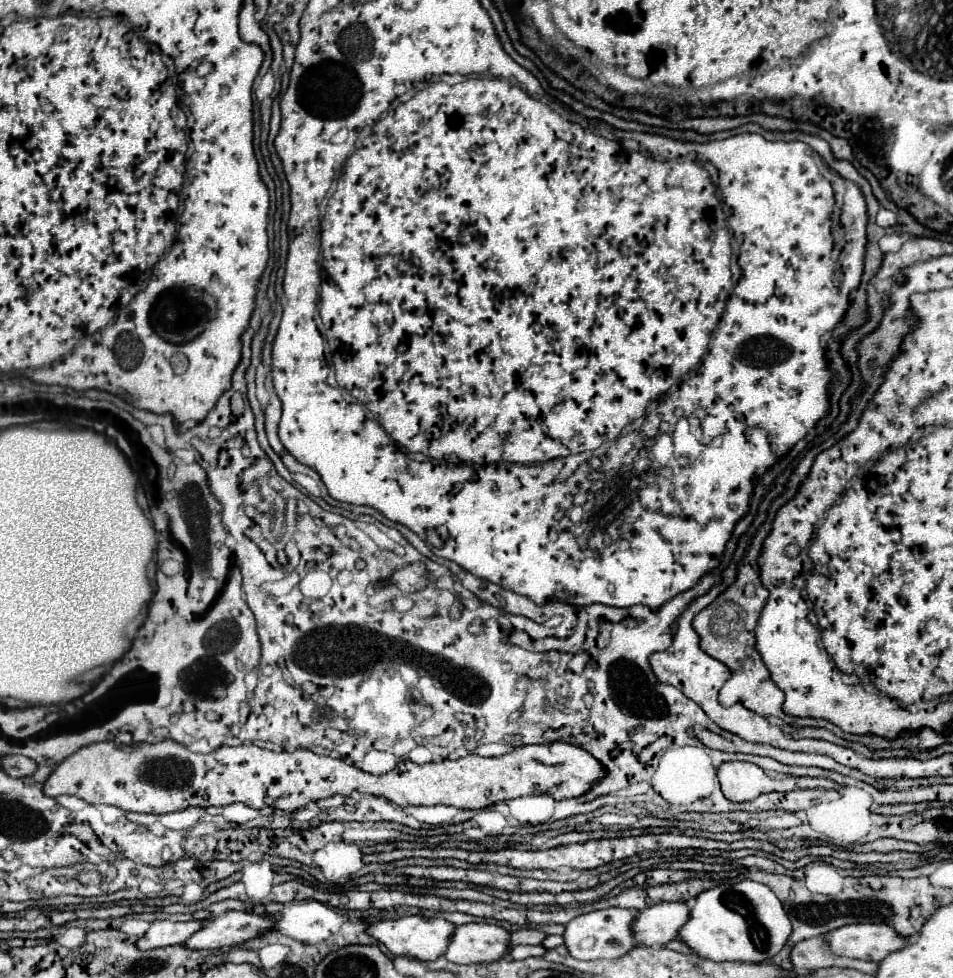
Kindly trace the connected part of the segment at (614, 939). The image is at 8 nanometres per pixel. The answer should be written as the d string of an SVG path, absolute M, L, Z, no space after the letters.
M622 907L584 913L566 925L562 935L564 945L574 959L602 959L602 957L616 959L634 947L634 937L630 927L630 923L634 921L634 915L636 913L632 909L622 909Z

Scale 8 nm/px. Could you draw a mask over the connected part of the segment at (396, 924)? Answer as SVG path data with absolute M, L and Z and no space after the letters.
M408 915L408 917L400 917L394 921L378 921L378 923L370 923L366 927L366 933L374 939L378 939L382 945L386 945L386 949L392 955L406 955L412 959L420 959L420 961L434 961L440 955L444 955L450 935L454 931L454 925L444 921L444 919L436 919L436 917L422 917L422 915Z

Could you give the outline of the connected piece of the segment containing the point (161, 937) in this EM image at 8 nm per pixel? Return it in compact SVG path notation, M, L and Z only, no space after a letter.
M154 921L150 923L150 929L136 941L136 947L156 949L166 945L182 945L192 933L196 933L202 927L200 921L188 921L188 923L172 923L172 921Z

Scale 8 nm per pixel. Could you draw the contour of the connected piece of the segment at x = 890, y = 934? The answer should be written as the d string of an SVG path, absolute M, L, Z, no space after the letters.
M856 923L822 935L828 943L828 953L844 955L852 959L880 961L888 953L904 947L906 939L884 923Z

